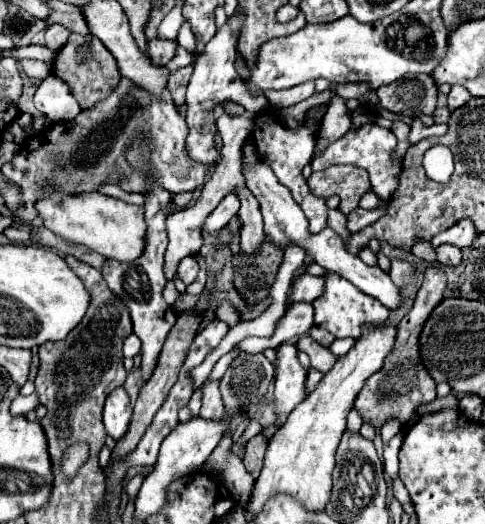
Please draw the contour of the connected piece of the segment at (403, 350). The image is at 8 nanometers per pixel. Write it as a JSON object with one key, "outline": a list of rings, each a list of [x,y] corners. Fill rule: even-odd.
{"outline":[[[428,267],[424,273],[424,283],[418,289],[410,313],[398,325],[394,351],[386,357],[382,369],[366,381],[360,395],[356,397],[354,409],[362,415],[364,421],[372,423],[376,429],[380,429],[388,419],[398,419],[402,425],[406,425],[414,417],[420,405],[432,403],[436,399],[436,383],[428,375],[428,371],[424,371],[424,365],[420,365],[416,339],[420,335],[420,327],[424,325],[424,319],[428,319],[432,307],[436,307],[436,303],[440,303],[440,299],[444,297],[444,289],[446,289],[446,273],[440,267]]]}

